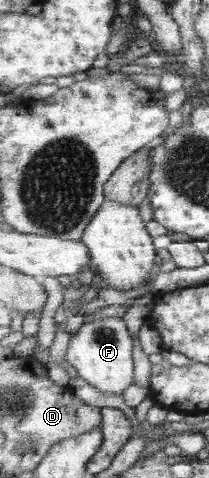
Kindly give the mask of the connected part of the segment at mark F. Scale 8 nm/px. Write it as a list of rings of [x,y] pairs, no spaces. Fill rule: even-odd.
[[[104,317],[82,324],[73,335],[67,352],[67,361],[78,375],[105,394],[123,395],[135,382],[134,339],[119,317]]]

